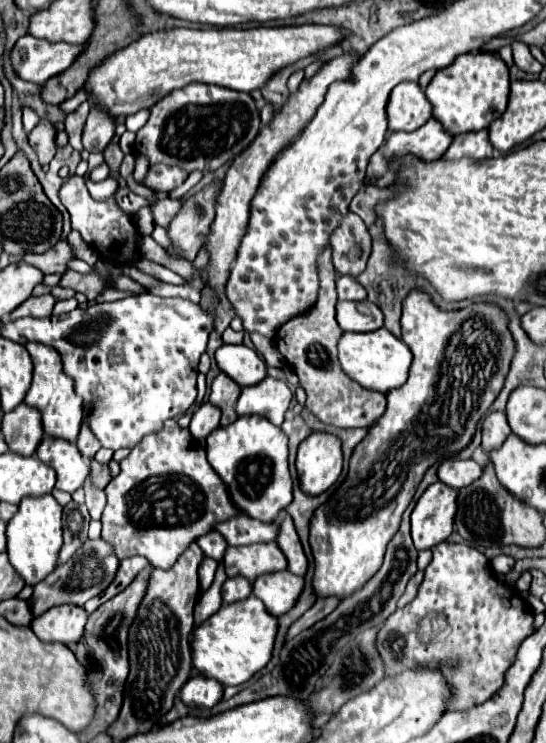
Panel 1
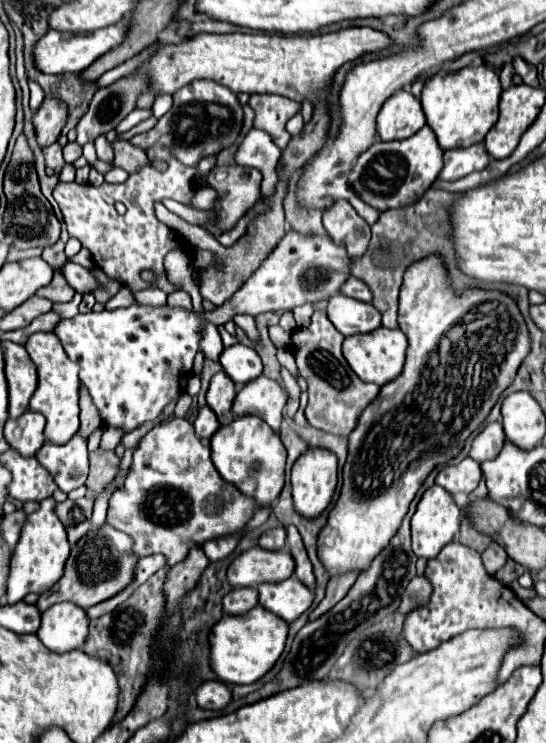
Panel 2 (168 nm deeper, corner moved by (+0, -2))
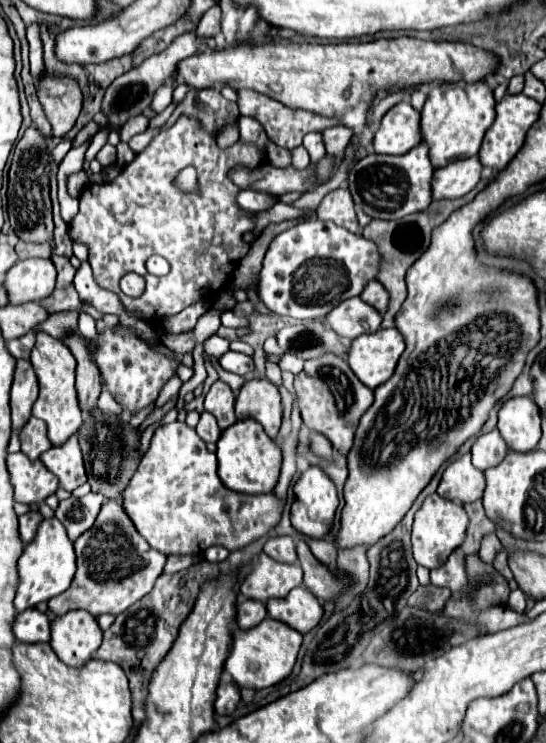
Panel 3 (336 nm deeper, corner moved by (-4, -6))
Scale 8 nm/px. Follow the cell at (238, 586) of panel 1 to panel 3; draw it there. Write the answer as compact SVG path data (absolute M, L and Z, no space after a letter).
M240 600L236 604L236 622L240 628L252 628L266 618L266 604L260 600Z

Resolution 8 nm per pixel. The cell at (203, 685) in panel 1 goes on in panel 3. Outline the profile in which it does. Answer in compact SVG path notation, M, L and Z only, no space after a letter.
M234 682L230 684L220 684L216 690L216 702L214 702L214 710L220 716L228 716L236 710L236 704L240 700L240 692L238 686Z

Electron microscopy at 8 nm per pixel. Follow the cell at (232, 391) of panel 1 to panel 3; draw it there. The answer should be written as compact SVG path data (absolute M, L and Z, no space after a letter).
M216 380L212 384L212 388L208 390L206 394L206 400L204 400L204 408L208 412L212 412L218 420L218 426L222 430L230 428L230 424L236 422L236 416L234 416L234 392L228 384L224 384L222 380Z

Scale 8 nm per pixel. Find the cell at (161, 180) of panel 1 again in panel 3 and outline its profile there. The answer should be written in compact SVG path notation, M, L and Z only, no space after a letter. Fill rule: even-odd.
M182 116L172 128L160 130L160 134L148 144L148 148L136 154L136 158L122 168L116 180L112 180L110 184L88 184L78 198L80 210L70 220L68 236L72 238L72 242L88 246L90 252L88 262L94 270L98 284L116 292L126 310L136 310L154 320L178 314L186 306L198 302L202 296L216 296L222 288L226 288L232 282L232 272L236 264L250 250L250 244L246 244L242 236L254 230L254 220L246 216L234 200L238 188L230 182L228 170L234 168L236 164L244 164L250 168L258 166L260 164L258 150L242 142L236 142L234 146L220 150L210 134L206 134L188 116ZM184 166L198 168L198 180L202 182L202 186L198 186L192 194L184 194L180 188L176 188L176 176ZM154 254L170 262L168 276L158 278L148 274L146 260ZM128 272L136 272L146 280L146 290L140 298L124 296L124 292L120 290L120 278Z

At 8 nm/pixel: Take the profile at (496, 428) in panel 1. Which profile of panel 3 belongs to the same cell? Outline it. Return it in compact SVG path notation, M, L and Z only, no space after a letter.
M492 430L488 434L478 436L478 440L472 446L472 464L478 470L486 470L490 466L498 466L508 452L508 446L498 430Z

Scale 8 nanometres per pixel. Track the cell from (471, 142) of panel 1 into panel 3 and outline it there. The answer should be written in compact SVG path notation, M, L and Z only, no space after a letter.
M478 156L454 160L448 166L438 168L432 180L432 198L460 198L468 194L480 182L482 168Z

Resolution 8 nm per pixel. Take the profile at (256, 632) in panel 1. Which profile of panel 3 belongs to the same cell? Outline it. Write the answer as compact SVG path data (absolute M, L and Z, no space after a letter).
M266 618L254 628L248 628L248 630L236 628L232 632L232 648L224 668L230 672L230 676L240 688L254 688L254 690L268 688L278 684L290 674L296 662L300 644L302 644L302 634L298 630L274 618Z

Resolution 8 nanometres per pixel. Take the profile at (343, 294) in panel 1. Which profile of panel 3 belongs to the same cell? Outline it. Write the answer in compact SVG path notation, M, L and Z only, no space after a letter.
M370 280L366 284L366 288L362 290L360 294L362 300L366 300L366 304L374 306L380 314L386 312L386 306L388 306L388 292L382 288L382 284L378 284L376 280Z

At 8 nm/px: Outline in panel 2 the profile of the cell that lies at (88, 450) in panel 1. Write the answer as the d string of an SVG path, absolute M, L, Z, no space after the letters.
M80 386L80 434L88 438L100 424L102 424L102 418L98 416L98 410L94 408L90 394L86 392L84 386Z

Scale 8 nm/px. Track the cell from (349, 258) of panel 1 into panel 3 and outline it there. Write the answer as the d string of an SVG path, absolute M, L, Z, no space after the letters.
M338 188L328 192L320 206L318 206L318 218L320 220L332 220L338 226L344 226L346 230L354 232L354 234L362 234L362 226L358 224L356 212L354 212L354 202L348 190Z

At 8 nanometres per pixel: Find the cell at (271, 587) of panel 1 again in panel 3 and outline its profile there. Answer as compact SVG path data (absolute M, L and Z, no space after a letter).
M304 586L294 588L286 598L272 598L266 602L268 614L298 632L312 630L322 618L322 604Z

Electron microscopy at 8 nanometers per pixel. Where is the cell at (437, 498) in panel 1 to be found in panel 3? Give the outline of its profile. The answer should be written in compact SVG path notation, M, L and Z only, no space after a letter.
M440 494L426 496L422 508L414 516L414 526L412 526L414 560L428 570L442 566L446 558L450 556L450 552L456 550L464 542L466 528L468 528L468 514L460 504L454 504L442 498Z

